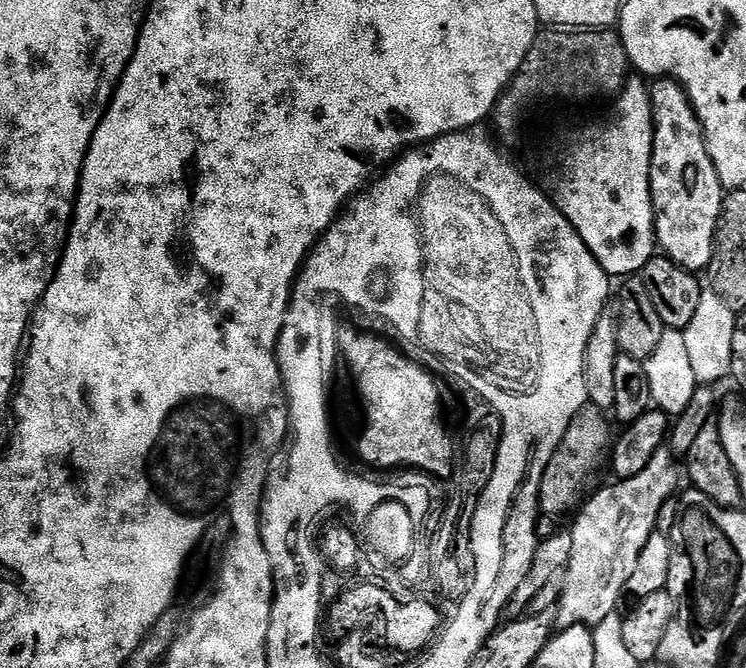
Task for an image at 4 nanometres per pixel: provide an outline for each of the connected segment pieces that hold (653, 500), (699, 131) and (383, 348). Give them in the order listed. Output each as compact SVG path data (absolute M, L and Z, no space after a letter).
M657 450L653 453L647 466L629 480L616 480L609 488L596 492L584 504L584 509L576 516L572 524L570 539L572 549L568 566L563 573L564 589L558 592L558 603L554 608L557 629L587 624L595 626L606 617L617 611L616 603L620 600L620 592L625 591L630 574L634 574L634 566L638 562L638 554L652 533L656 531L659 510L665 502L671 501L672 491L676 488L676 468L672 465L673 457L667 451Z
M672 78L659 81L660 88L652 88L650 103L650 155L648 158L648 190L652 194L652 215L654 217L654 244L665 257L687 272L700 274L705 271L712 257L712 240L716 236L716 222L720 219L720 207L726 195L712 165L712 154L704 129L696 118L696 112L688 103L687 93Z
M373 334L367 340L351 342L347 345L350 362L356 365L357 379L360 379L361 395L358 404L364 407L364 428L358 438L356 450L362 461L378 466L380 470L419 469L421 473L440 478L444 471L453 467L450 441L446 438L442 422L438 422L440 403L434 390L433 380L427 378L428 368L409 360L403 352L399 352L387 339L379 340L380 336Z

